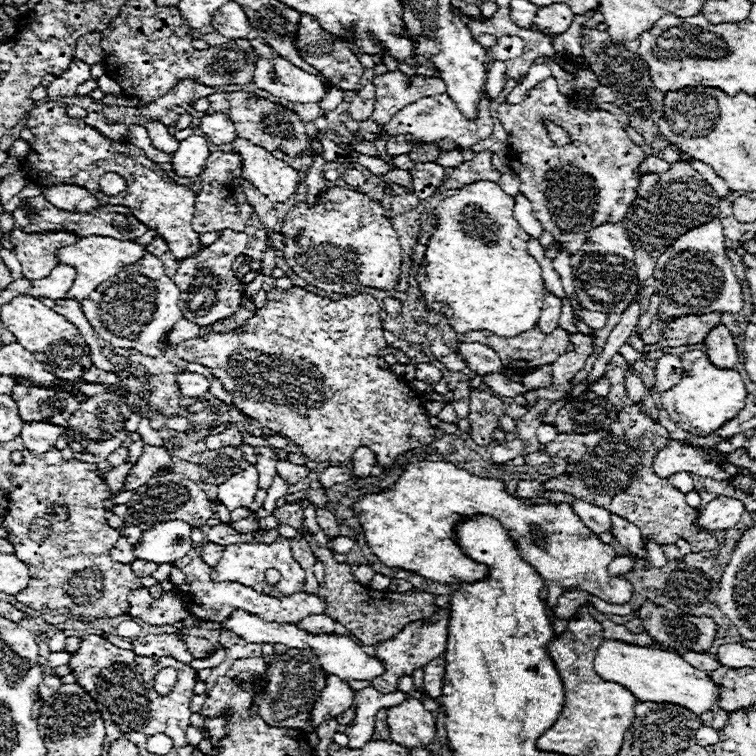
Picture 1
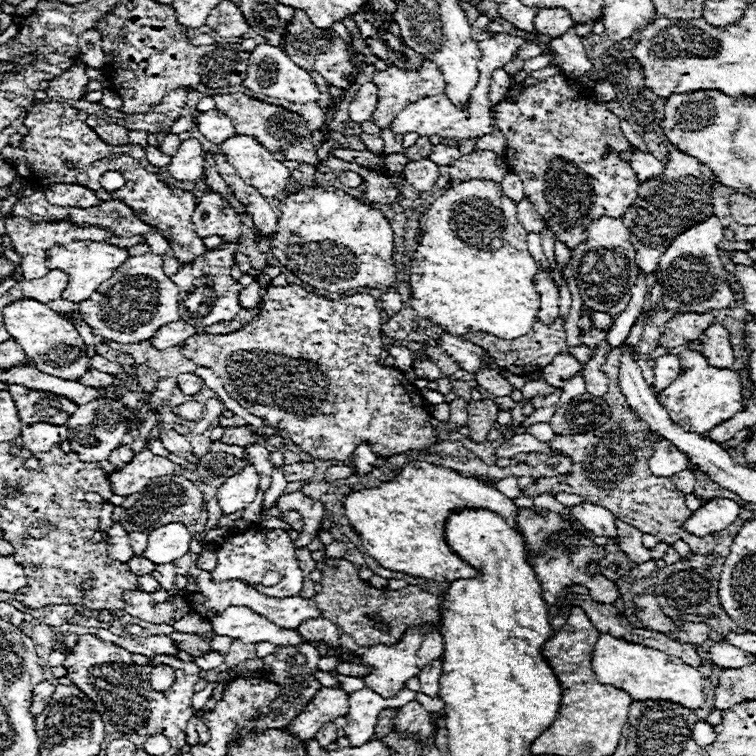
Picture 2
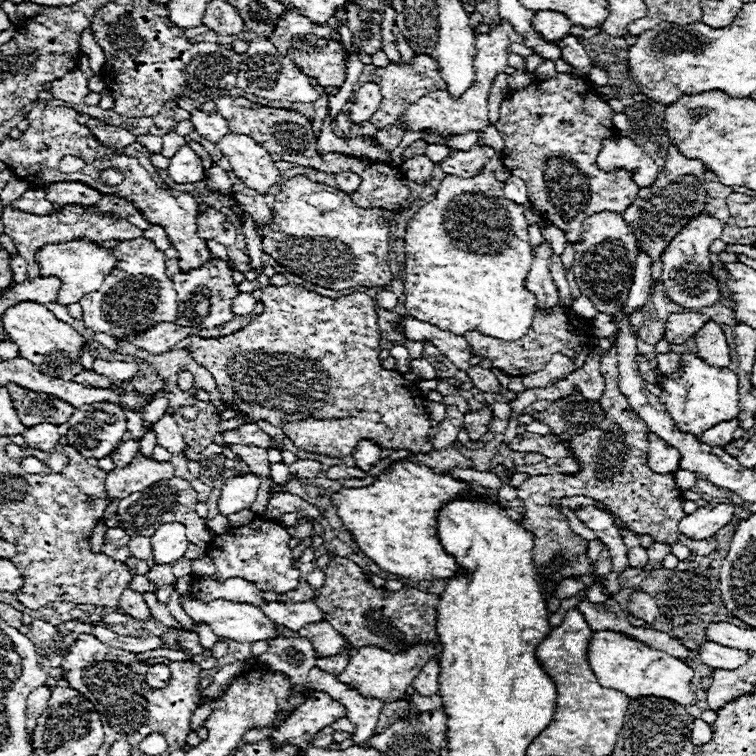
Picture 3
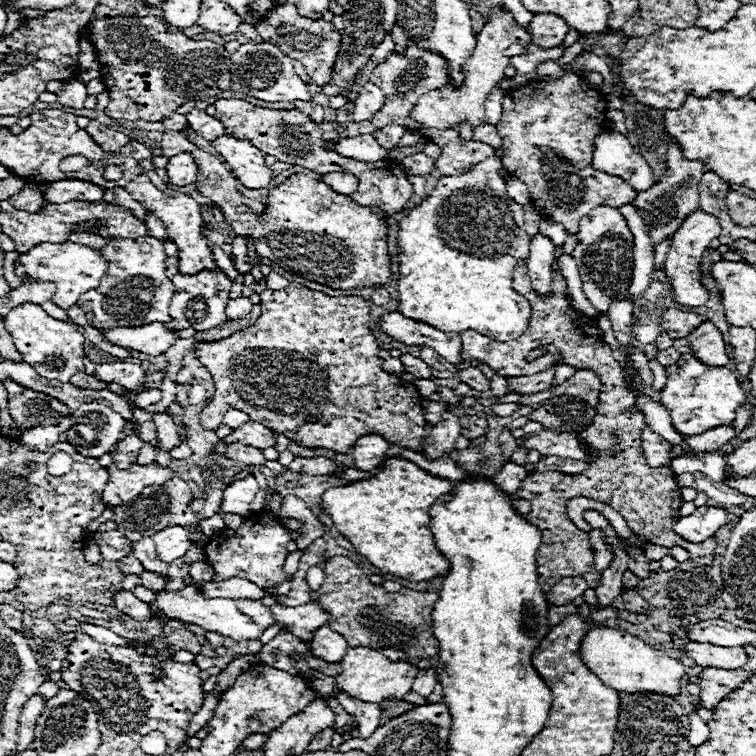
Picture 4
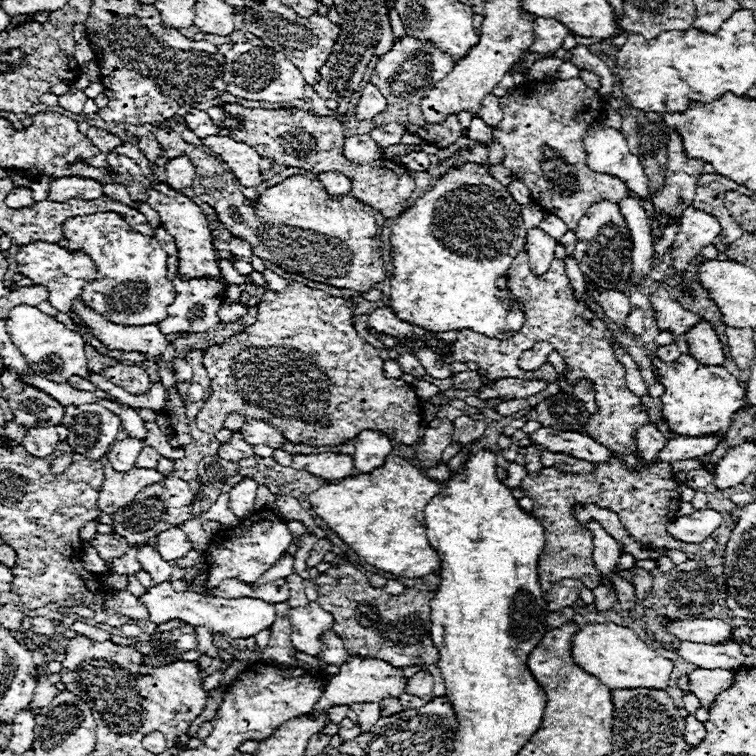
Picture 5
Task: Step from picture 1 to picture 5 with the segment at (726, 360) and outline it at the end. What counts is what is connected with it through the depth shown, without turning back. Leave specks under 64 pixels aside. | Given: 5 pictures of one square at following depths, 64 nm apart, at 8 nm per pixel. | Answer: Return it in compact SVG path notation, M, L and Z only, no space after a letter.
M698 322L694 328L690 328L684 334L684 340L688 344L688 354L692 358L698 358L698 362L724 362L724 350L722 344L716 336L716 332L712 330L712 326L708 322Z

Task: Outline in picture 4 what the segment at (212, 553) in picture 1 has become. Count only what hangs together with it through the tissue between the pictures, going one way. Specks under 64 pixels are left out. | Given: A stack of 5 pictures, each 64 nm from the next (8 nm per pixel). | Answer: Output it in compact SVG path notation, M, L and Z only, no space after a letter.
M194 562L190 566L190 576L192 576L192 584L200 588L206 582L210 582L210 578L212 578L212 566L208 562Z

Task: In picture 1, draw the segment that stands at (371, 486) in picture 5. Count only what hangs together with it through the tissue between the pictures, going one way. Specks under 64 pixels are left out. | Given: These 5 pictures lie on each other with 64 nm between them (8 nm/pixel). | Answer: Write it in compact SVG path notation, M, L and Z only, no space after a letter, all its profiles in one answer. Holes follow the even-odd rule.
M414 462L410 464L404 474L396 480L394 486L378 492L378 494L366 494L358 498L352 506L354 516L358 518L360 526L364 528L364 538L370 548L370 552L390 568L402 568L408 572L416 572L428 580L440 582L440 584L456 584L456 582L476 582L486 576L486 566L476 564L464 552L458 548L456 538L454 538L454 524L464 518L464 516L474 516L474 514L490 514L496 520L500 520L510 536L518 542L520 554L524 554L524 560L542 576L548 596L546 604L556 606L558 598L565 589L576 586L608 604L626 604L632 596L632 584L626 578L620 576L608 576L606 566L608 562L616 556L614 548L610 544L602 544L594 532L590 532L580 518L572 512L570 504L526 504L524 500L510 496L504 492L504 482L502 480L492 480L492 478L478 478L466 470L456 468L450 462ZM530 524L542 524L536 536L530 540Z

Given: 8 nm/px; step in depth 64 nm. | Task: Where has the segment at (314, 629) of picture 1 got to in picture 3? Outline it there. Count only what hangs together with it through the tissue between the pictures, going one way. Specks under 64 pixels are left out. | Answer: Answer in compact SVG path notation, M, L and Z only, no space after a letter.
M318 622L314 626L306 626L297 632L283 626L277 626L277 632L285 637L302 636L302 638L308 638L316 650L316 656L320 656L320 658L336 656L346 648L344 636L338 634L328 622Z

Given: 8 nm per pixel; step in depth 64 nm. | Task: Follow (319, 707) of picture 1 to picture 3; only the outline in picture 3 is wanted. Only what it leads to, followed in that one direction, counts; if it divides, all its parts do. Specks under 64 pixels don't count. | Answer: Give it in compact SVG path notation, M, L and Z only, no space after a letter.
M310 694L310 698L272 732L272 744L292 744L300 750L308 748L314 734L326 726L332 726L338 718L346 716L340 702L334 702L328 694Z

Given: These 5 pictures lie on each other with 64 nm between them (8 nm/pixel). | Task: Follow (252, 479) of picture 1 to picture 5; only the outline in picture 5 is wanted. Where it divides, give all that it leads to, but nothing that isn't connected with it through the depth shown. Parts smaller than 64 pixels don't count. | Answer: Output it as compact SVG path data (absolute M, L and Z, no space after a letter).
M242 478L228 494L230 494L230 512L234 516L238 516L240 520L244 518L250 518L254 514L254 500L256 500L256 490L258 490L258 484L250 478Z

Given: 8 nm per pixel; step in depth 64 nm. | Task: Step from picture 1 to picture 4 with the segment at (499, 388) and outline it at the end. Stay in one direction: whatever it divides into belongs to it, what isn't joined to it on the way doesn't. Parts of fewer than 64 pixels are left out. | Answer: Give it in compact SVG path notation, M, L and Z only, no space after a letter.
M470 366L468 370L460 370L458 372L458 378L460 378L460 382L468 384L470 388L474 388L478 392L490 390L490 380L478 368L474 368L474 366Z

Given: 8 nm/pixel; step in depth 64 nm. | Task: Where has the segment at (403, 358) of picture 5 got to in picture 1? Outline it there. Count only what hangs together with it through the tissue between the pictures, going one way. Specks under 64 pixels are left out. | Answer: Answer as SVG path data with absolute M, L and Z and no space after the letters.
M426 362L416 364L416 380L424 380L428 384L436 384L440 378L442 378L442 370L436 368L434 364L426 364Z

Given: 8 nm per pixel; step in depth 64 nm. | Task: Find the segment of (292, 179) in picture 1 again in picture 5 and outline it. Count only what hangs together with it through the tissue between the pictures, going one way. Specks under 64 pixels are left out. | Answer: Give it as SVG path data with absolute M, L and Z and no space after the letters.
M208 136L202 138L202 144L212 150L212 154L222 156L222 162L226 162L232 170L232 174L240 180L240 184L256 188L260 180L260 168L258 162L262 160L254 148L246 146L244 142L236 142L230 136Z

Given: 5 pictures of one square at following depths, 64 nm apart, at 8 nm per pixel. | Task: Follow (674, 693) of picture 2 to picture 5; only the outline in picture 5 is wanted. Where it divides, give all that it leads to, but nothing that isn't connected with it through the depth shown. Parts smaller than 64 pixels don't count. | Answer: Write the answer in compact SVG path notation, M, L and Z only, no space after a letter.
M614 622L584 624L572 636L570 656L576 666L598 678L610 690L620 688L666 688L672 672L672 662L656 654L646 642L642 642L634 630L618 626Z

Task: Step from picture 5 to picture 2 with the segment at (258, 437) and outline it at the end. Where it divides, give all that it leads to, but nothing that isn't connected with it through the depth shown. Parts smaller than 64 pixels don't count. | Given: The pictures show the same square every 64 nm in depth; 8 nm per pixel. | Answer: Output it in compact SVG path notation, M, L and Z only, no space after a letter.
M236 426L236 428L226 428L220 442L232 444L232 446L250 446L250 444L256 444L256 438L258 434L248 426Z

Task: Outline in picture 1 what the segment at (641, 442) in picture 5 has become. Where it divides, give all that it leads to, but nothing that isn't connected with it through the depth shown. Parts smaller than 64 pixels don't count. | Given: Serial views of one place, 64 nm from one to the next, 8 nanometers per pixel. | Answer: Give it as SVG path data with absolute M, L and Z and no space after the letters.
M670 440L654 458L654 472L658 476L672 476L676 472L694 472L700 476L710 476L714 480L726 480L728 476L736 472L748 472L744 468L732 466L726 462L724 466L716 462L704 462L704 454L698 452L696 448L682 446L678 440Z

